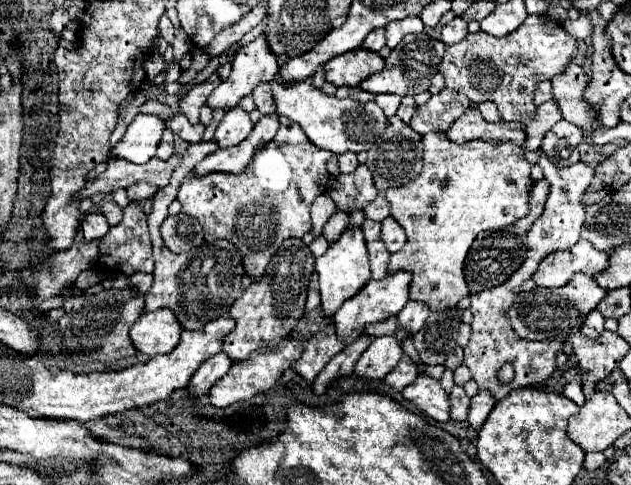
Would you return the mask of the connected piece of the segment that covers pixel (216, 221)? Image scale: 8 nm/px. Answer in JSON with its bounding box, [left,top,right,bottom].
[177,117,333,281]

